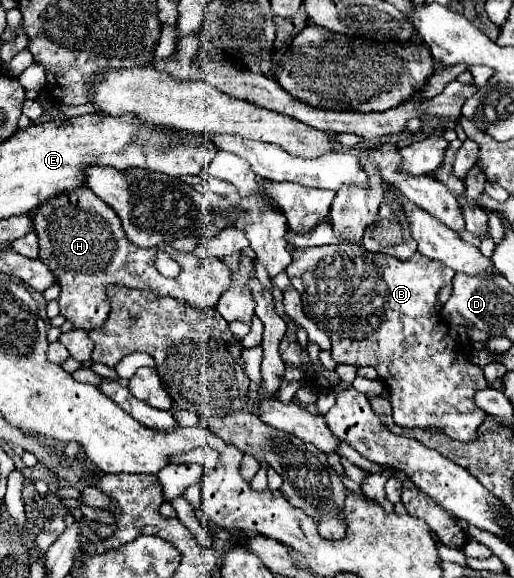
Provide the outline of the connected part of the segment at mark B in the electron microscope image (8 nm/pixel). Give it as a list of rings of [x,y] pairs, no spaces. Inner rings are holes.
[[[322,245],[322,247],[304,247],[304,249],[294,249],[292,251],[292,263],[286,269],[292,285],[300,291],[302,295],[302,305],[304,305],[304,315],[308,315],[308,319],[312,319],[332,341],[332,359],[336,363],[350,363],[356,367],[364,367],[364,365],[372,365],[380,379],[384,379],[384,387],[390,393],[390,403],[394,407],[394,423],[400,427],[438,427],[442,429],[448,437],[452,439],[460,439],[464,443],[468,443],[468,439],[476,439],[476,429],[478,425],[486,419],[486,413],[482,409],[476,407],[474,403],[474,393],[476,389],[486,389],[486,381],[482,377],[482,369],[476,367],[474,363],[470,363],[462,351],[460,351],[460,343],[452,337],[448,337],[448,325],[444,319],[438,317],[438,313],[434,313],[434,303],[438,299],[438,291],[444,285],[452,283],[454,271],[448,271],[448,267],[444,267],[442,263],[436,263],[432,259],[424,259],[424,255],[414,253],[408,261],[398,261],[396,257],[390,255],[382,255],[382,253],[370,253],[366,249],[362,249],[360,245]]]

